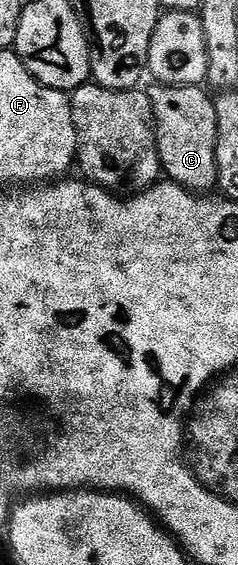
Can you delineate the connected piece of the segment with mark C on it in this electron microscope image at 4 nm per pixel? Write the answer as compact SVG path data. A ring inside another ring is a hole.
M156 85L153 88L148 91L148 96L154 105L156 140L163 174L190 192L215 192L218 181L218 117L213 96L208 96L209 92L203 86Z

